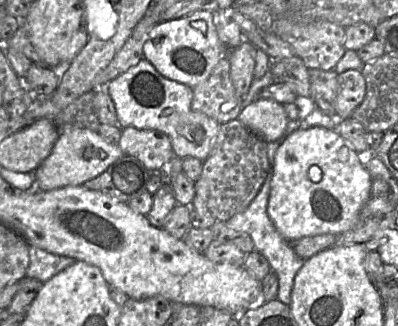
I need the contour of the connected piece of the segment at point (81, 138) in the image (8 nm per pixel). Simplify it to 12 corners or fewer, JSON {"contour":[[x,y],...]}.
{"contour":[[64,128],[36,190],[82,186],[124,155],[97,132]]}

